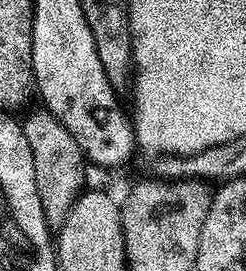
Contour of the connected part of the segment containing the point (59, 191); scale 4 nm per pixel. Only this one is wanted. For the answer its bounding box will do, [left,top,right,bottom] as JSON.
[21,112,88,227]

